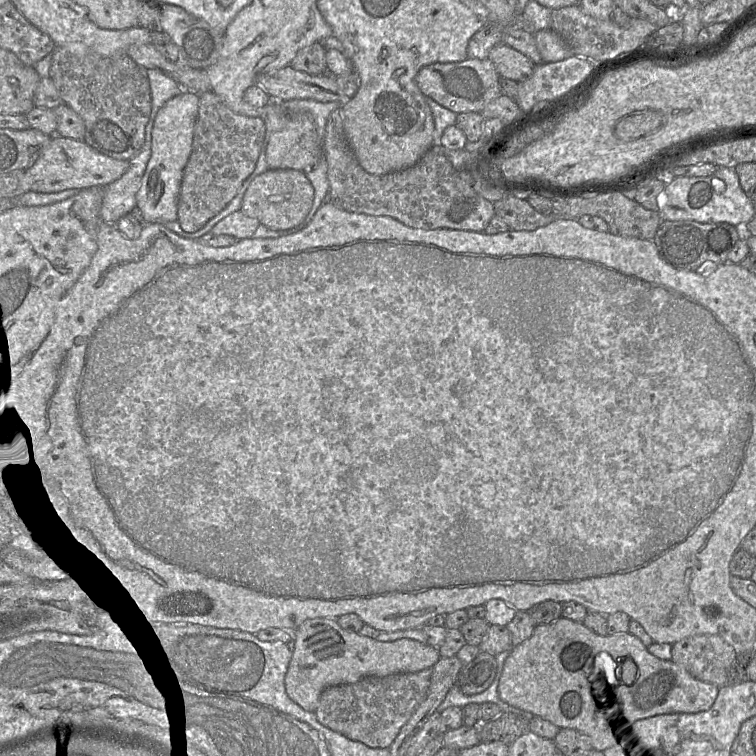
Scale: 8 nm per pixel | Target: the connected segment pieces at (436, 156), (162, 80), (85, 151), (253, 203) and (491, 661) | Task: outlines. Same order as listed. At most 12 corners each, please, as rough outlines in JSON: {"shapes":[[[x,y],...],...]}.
{"shapes":[[[341,109],[326,125],[330,202],[416,229],[484,232],[494,204],[437,145],[363,170]],[[147,70],[152,109],[145,140],[152,141],[157,113],[185,90],[161,71]],[[54,135],[25,174],[31,192],[106,187],[129,165]],[[267,170],[240,211],[272,230],[304,221],[314,188],[304,172]],[[480,651],[463,665],[456,685],[466,695],[492,684],[495,656]]]}

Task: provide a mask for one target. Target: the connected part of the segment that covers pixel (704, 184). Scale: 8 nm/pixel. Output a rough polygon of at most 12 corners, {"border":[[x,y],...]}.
{"border":[[734,168],[677,177],[663,221],[728,223],[754,217]]}

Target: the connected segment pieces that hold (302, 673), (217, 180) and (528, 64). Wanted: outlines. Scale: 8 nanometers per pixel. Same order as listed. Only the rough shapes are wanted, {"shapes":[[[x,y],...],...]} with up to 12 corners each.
{"shapes":[[[336,620],[295,631],[288,696],[316,712],[331,686],[432,668],[438,649]],[[199,97],[177,221],[201,229],[254,172],[261,117]],[[504,43],[489,54],[501,78],[523,82],[535,64]]]}

